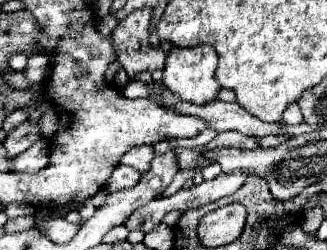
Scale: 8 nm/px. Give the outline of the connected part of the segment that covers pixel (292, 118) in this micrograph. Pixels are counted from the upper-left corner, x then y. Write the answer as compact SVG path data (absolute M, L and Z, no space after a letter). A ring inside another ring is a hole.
M290 104L284 112L284 118L282 118L286 124L300 124L302 122L302 114L300 114L300 108L298 104Z

